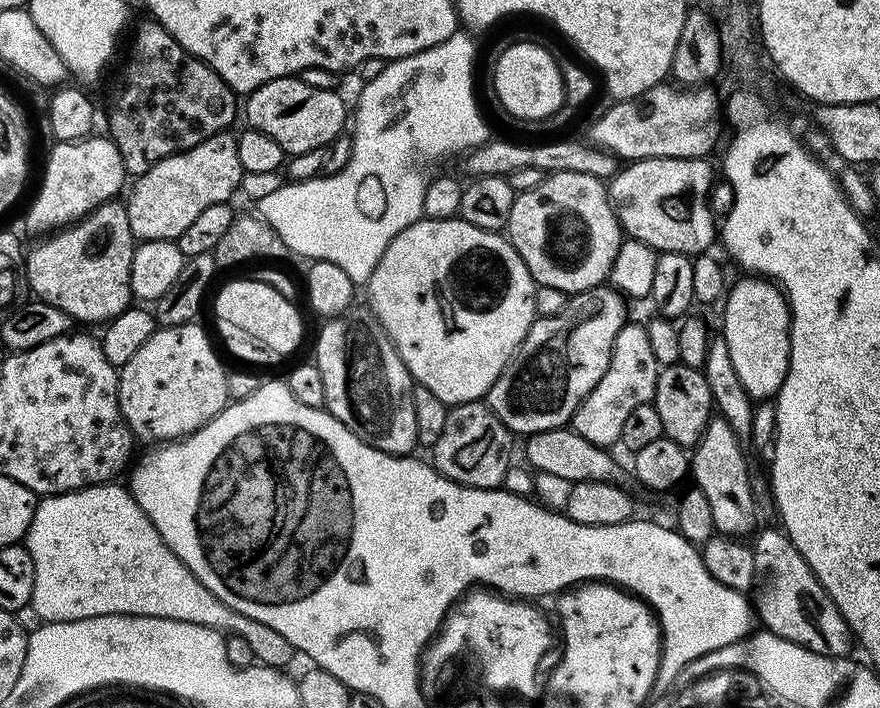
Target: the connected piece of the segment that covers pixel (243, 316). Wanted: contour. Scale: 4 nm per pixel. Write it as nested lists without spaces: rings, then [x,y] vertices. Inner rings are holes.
[[[258,279],[232,280],[229,284],[222,285],[216,296],[215,317],[240,324],[245,330],[252,332],[258,342],[265,341],[271,355],[278,358],[290,355],[304,336],[304,324],[300,321],[300,312],[296,307],[293,301],[282,298],[278,290],[266,286]]]

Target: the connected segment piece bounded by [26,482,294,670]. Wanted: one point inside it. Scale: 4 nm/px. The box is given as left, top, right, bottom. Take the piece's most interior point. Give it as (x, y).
(95, 552)

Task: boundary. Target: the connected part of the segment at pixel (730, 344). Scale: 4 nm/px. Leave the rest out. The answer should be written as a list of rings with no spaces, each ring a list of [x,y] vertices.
[[[763,278],[744,279],[748,280],[740,280],[727,289],[722,335],[734,361],[734,372],[748,397],[753,402],[768,402],[779,392],[788,373],[792,313],[788,310],[787,296],[777,285]]]

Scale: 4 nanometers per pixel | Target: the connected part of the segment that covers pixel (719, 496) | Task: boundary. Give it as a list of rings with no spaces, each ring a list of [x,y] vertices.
[[[715,415],[707,424],[702,438],[690,454],[690,476],[693,483],[709,499],[716,532],[742,538],[755,529],[756,506],[748,472],[748,464],[740,446],[741,441],[721,415]]]

